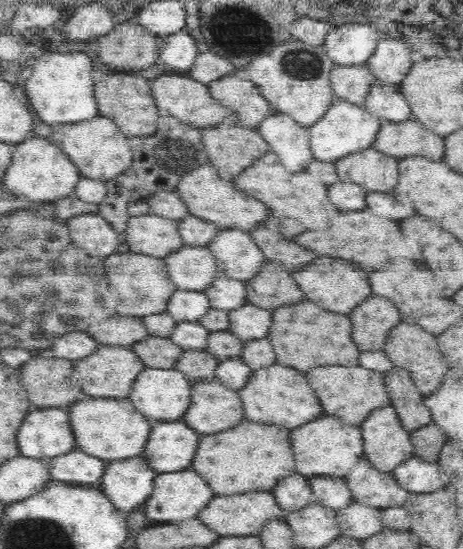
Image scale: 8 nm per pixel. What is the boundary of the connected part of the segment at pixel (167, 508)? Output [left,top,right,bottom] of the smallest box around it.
[142,468,215,523]

